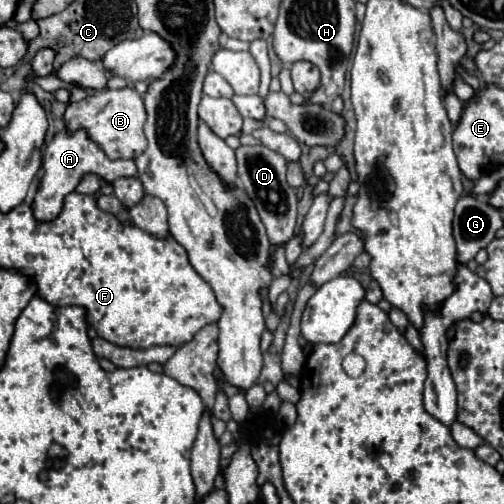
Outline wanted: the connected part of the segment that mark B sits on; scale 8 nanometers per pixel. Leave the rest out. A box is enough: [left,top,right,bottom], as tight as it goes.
[64,86,146,160]

